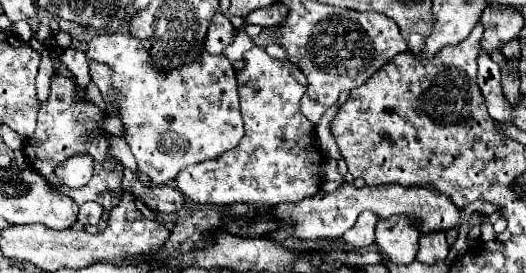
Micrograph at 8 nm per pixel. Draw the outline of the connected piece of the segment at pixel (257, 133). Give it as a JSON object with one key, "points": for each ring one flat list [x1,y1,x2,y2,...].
{"points":[[251,48,243,56,245,68,237,74,239,82,239,98,241,98,241,116,245,122,245,136,241,138,239,146,225,152,215,160,207,160,203,164,183,168,175,182,183,196,197,204,213,204,213,206,227,206,233,202,249,202,259,206,275,206,281,202,299,202,303,198,315,196,321,188,319,168,321,168,321,148,315,138,315,126,307,122,307,118,299,112,299,100,307,90,307,80,295,64,287,60,271,58,261,48]]}

